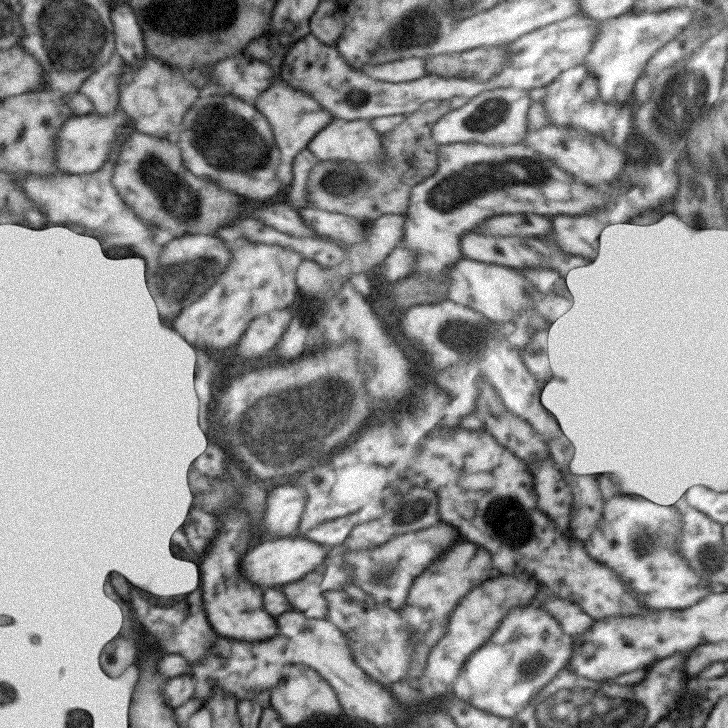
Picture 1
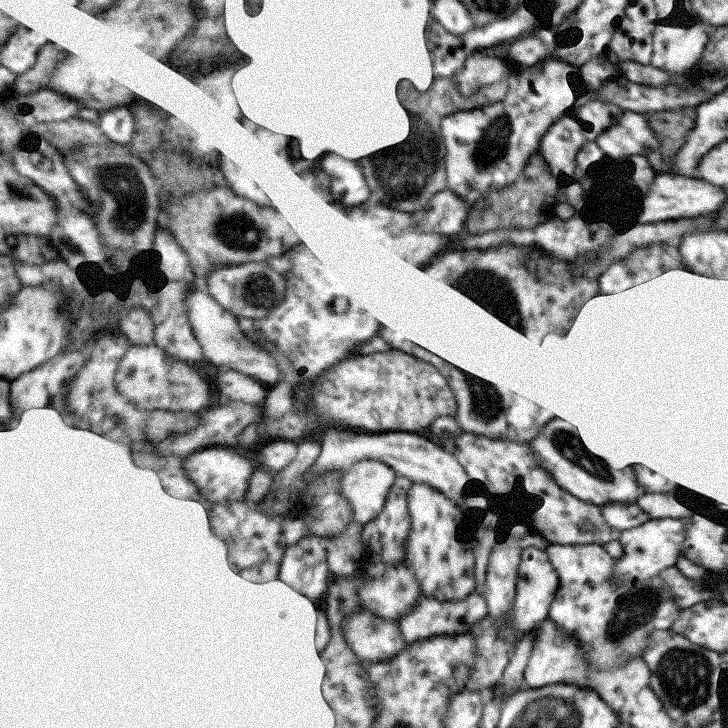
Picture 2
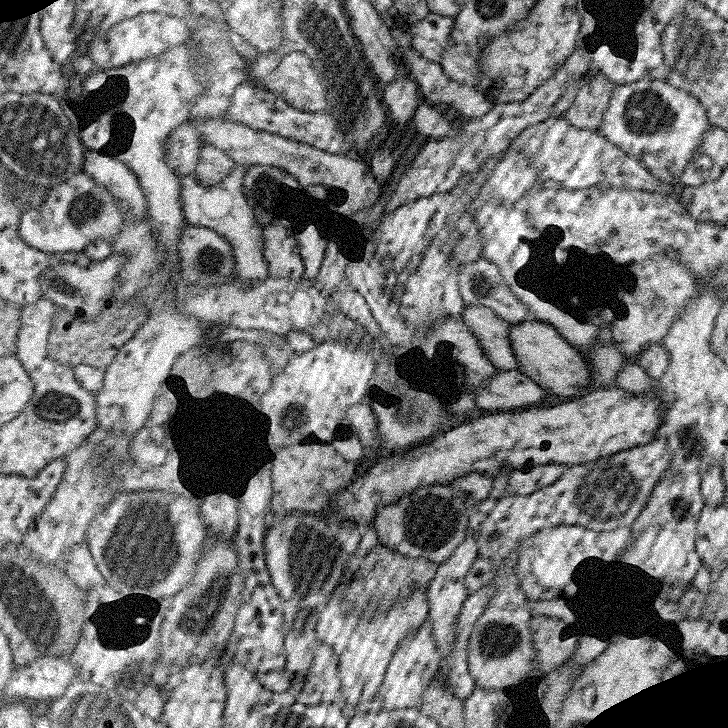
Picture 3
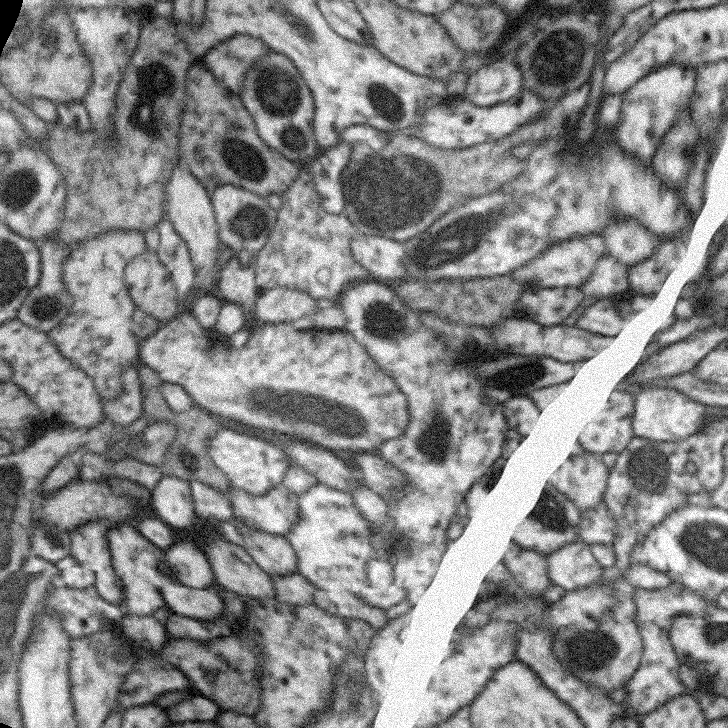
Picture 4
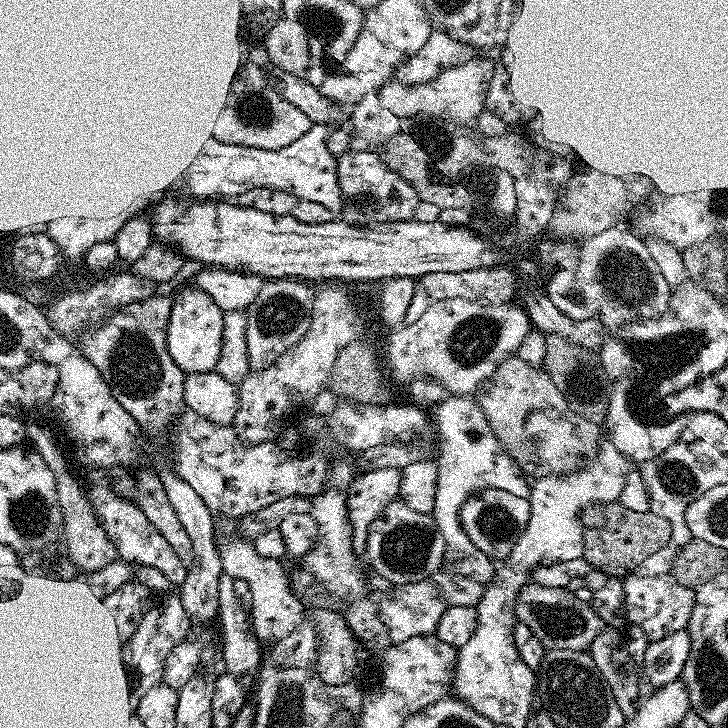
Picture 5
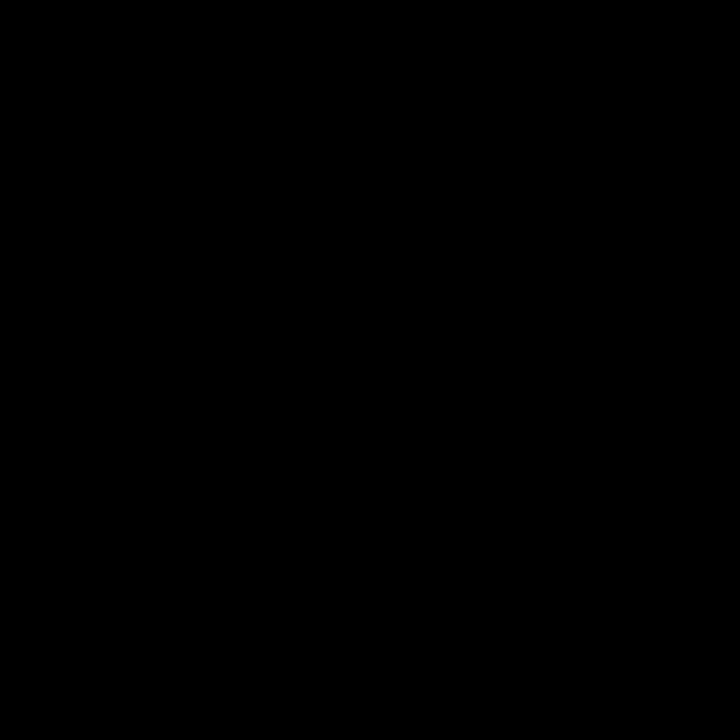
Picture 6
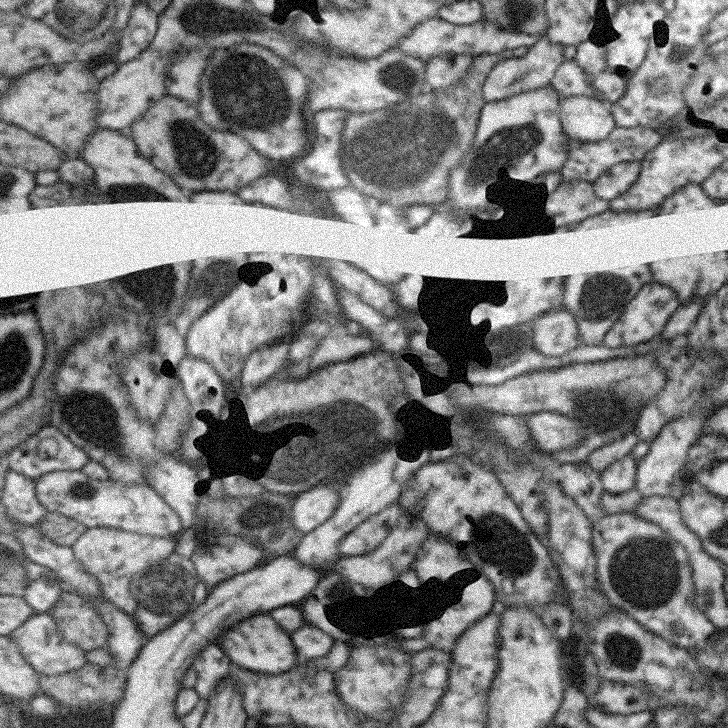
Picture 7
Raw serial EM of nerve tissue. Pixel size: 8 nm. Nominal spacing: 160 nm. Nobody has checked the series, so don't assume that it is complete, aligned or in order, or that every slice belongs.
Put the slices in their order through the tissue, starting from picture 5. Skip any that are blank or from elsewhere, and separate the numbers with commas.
5, 3, 1, 7, 4, 2

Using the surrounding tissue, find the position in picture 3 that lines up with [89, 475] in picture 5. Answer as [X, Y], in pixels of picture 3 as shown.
[599, 165]

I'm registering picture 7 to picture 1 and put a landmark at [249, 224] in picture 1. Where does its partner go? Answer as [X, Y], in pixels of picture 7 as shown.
[256, 186]

